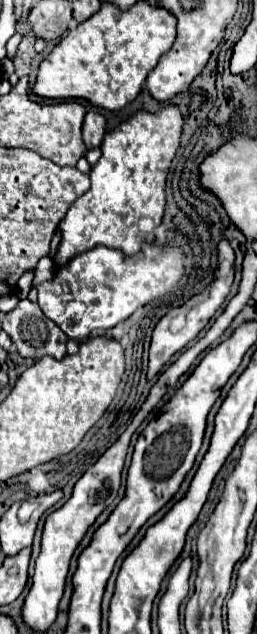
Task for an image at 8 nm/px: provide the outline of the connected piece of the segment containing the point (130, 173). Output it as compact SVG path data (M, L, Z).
M169 103L157 113L137 111L105 135L101 143L103 155L89 173L89 191L69 207L59 223L63 239L53 259L57 265L65 265L73 255L99 243L117 247L125 255L135 255L143 241L153 239L153 231L141 229L141 221L149 219L151 225L157 227L163 219L167 207L167 175L181 145L181 133L183 115L175 103Z

